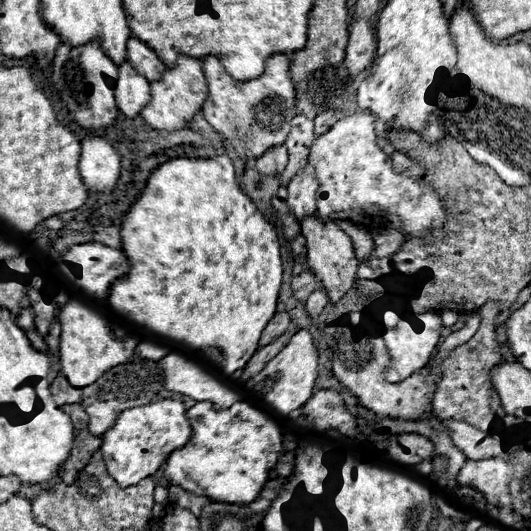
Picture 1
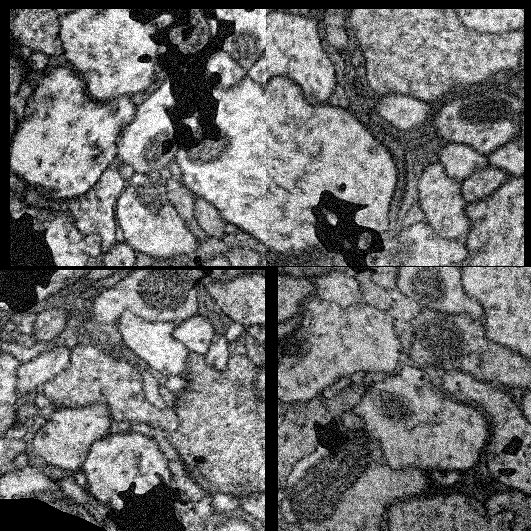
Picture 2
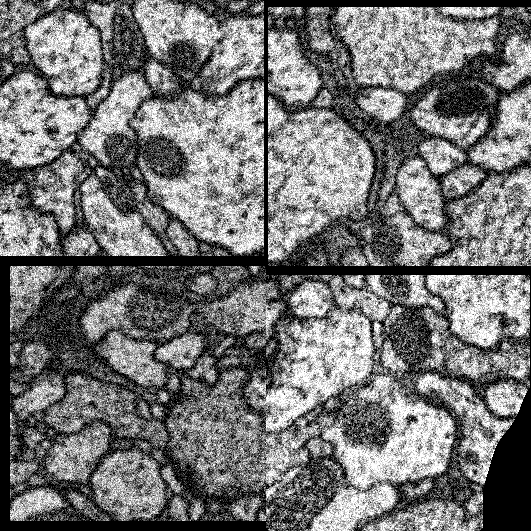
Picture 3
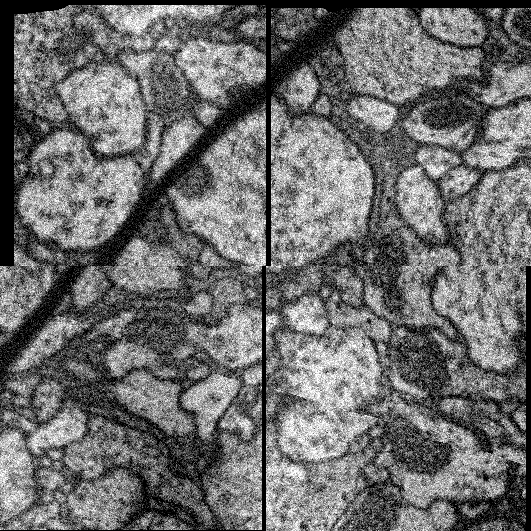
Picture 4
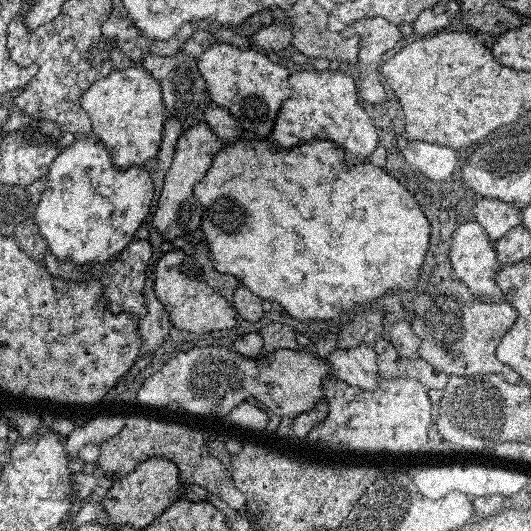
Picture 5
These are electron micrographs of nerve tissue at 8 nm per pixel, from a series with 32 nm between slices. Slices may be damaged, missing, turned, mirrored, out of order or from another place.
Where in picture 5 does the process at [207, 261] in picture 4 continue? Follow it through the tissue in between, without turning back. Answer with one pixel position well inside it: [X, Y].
[250, 309]

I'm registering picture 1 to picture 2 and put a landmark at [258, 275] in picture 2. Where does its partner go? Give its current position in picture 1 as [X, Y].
[308, 261]

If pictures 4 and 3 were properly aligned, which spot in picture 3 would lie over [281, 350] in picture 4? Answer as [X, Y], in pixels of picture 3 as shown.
[277, 335]

